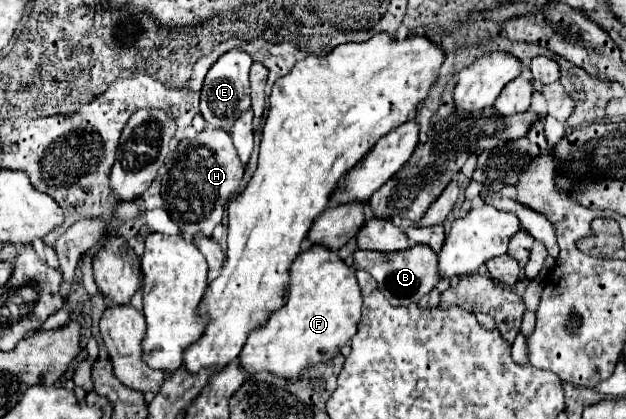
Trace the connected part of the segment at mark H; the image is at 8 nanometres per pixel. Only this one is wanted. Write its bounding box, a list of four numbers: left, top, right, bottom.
[161,129,243,237]

